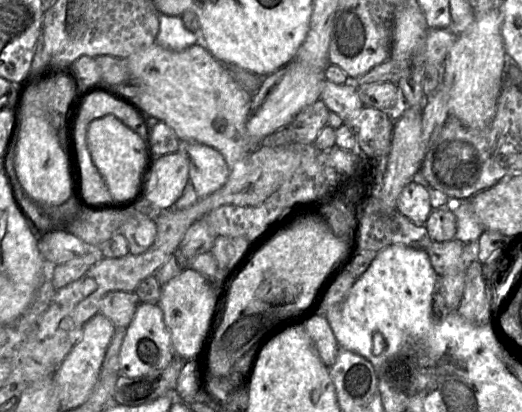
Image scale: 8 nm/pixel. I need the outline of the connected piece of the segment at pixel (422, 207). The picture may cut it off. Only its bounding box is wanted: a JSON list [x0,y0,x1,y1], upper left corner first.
[397,181,432,225]

